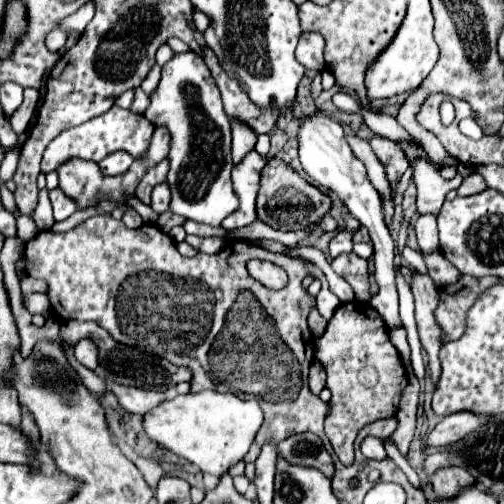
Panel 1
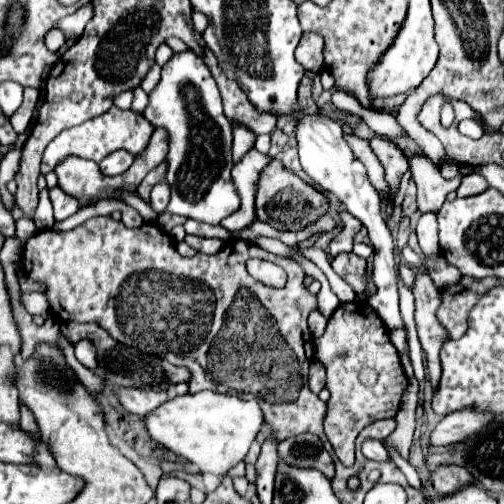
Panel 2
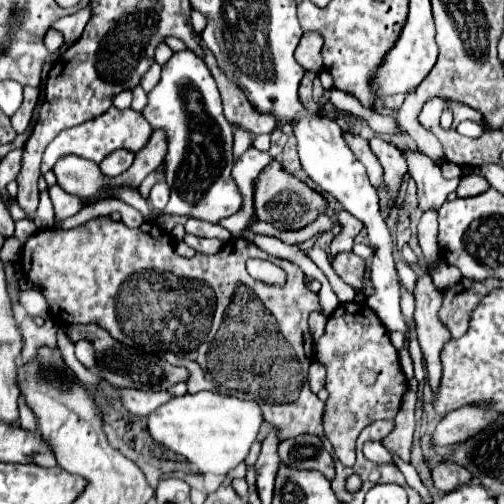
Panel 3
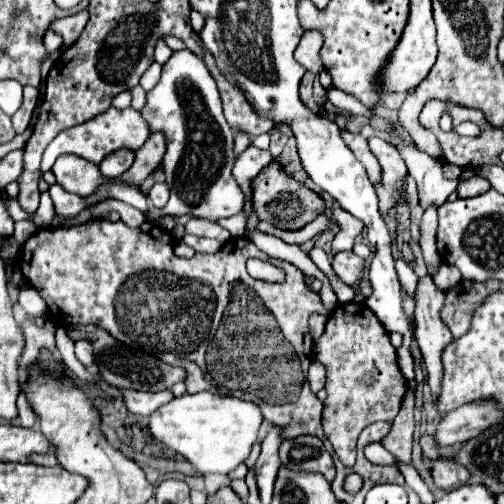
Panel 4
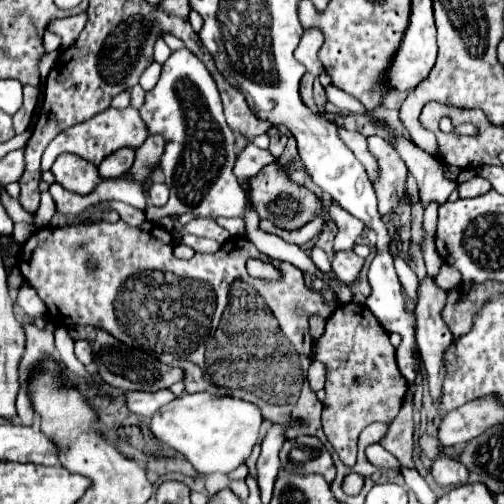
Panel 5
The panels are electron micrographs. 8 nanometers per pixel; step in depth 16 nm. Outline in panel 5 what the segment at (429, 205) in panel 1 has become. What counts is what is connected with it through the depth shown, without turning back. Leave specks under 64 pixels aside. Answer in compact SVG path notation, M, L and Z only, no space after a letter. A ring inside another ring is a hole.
M390 134L388 142L392 148L400 154L400 158L406 162L410 174L416 178L420 188L420 202L426 206L428 202L436 200L440 204L446 202L446 198L456 188L456 180L448 180L442 172L440 160L432 158L428 152L420 150L408 136L404 134Z

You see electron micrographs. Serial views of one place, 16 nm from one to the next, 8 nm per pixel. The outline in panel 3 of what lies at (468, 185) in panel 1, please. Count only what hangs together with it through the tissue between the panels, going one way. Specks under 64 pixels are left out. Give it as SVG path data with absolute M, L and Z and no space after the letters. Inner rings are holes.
M472 174L468 178L462 178L456 194L460 198L470 198L476 194L484 194L490 188L490 184L479 174Z

